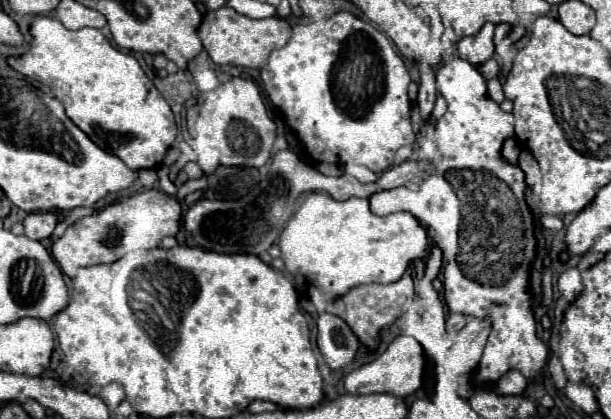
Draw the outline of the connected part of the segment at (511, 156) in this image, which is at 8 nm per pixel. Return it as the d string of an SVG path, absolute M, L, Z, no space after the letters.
M509 138L509 140L505 140L505 142L503 142L501 154L503 154L503 158L505 158L505 160L509 160L509 162L517 164L519 152L521 152L521 148L519 148L519 142L517 142L515 138Z

